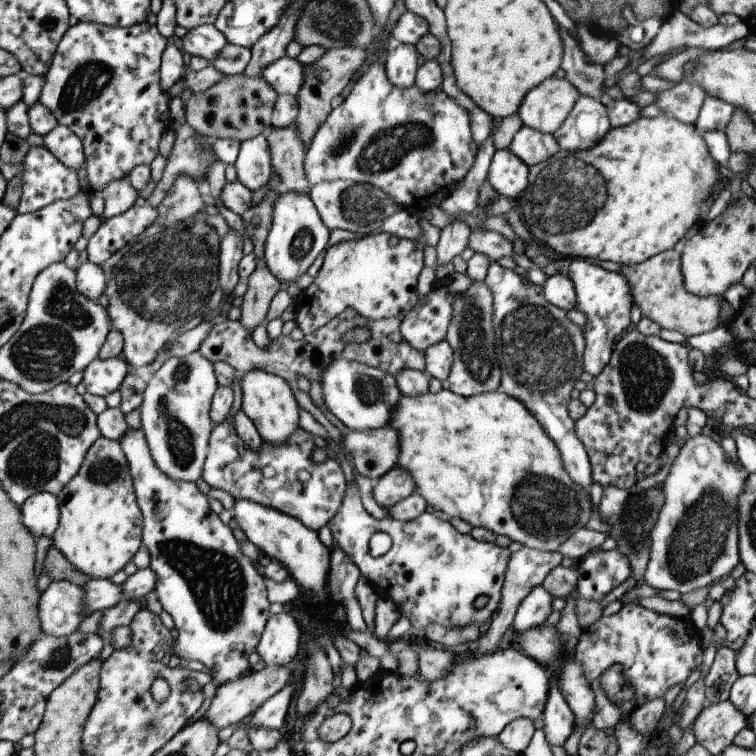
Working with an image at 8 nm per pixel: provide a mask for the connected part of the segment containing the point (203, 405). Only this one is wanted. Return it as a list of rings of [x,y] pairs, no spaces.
[[[199,351],[190,352],[182,357],[169,357],[149,378],[142,392],[142,401],[138,406],[140,429],[155,466],[171,480],[195,481],[201,474],[213,426],[209,418],[210,404],[218,387],[212,364],[199,354]]]

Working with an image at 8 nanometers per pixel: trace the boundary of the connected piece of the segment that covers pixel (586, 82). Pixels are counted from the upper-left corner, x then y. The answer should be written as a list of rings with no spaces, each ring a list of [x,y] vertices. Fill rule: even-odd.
[[[563,28],[559,30],[562,38],[560,68],[565,72],[564,78],[576,88],[579,94],[598,100],[603,99],[608,103],[604,97],[603,80],[606,78],[604,67],[587,60],[588,56],[583,54],[569,32]]]

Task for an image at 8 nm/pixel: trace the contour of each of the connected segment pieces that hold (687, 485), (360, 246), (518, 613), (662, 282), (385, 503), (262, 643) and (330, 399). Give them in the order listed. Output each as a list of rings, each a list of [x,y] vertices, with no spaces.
[[[699,433],[697,436],[690,438],[683,444],[671,466],[671,470],[669,470],[669,474],[660,484],[659,488],[663,493],[664,503],[658,512],[655,526],[650,532],[649,560],[647,561],[645,572],[643,573],[645,584],[649,585],[651,588],[659,591],[680,592],[681,595],[692,590],[697,590],[698,588],[709,588],[710,585],[720,583],[721,580],[726,578],[729,575],[729,572],[731,572],[731,569],[740,562],[736,537],[736,498],[743,492],[743,487],[746,487],[746,478],[745,473],[739,472],[734,467],[734,464],[726,463],[724,456],[725,454],[719,444],[715,443],[711,438]]]
[[[381,230],[364,237],[342,240],[327,247],[317,275],[301,292],[303,296],[301,300],[306,300],[306,302],[293,302],[296,326],[305,335],[317,331],[320,326],[327,324],[328,320],[347,307],[351,307],[357,314],[369,320],[388,318],[401,320],[420,298],[415,292],[415,284],[417,275],[423,267],[423,247],[424,243],[421,241],[399,238]]]
[[[541,585],[533,587],[517,605],[511,629],[520,633],[543,623],[552,611],[552,598]]]
[[[669,249],[645,259],[643,262],[633,266],[621,266],[621,274],[627,279],[631,287],[632,302],[637,304],[641,316],[654,320],[661,329],[678,332],[683,337],[688,337],[702,332],[709,332],[716,329],[720,324],[720,308],[722,297],[709,295],[698,297],[685,290],[682,274],[680,271],[680,254],[674,249]]]
[[[395,465],[373,482],[372,497],[382,508],[389,508],[414,492],[415,483],[407,469]]]
[[[284,610],[269,615],[264,624],[255,652],[265,662],[265,666],[283,666],[291,662],[299,650],[301,630],[293,619],[293,614]]]
[[[346,358],[332,361],[321,373],[319,383],[327,410],[351,431],[361,432],[387,425],[402,396],[393,375]]]

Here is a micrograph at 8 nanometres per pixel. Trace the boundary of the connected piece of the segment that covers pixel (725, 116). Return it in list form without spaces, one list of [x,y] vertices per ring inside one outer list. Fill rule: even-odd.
[[[705,95],[693,126],[699,133],[704,130],[723,131],[731,118],[734,106],[716,96]]]

